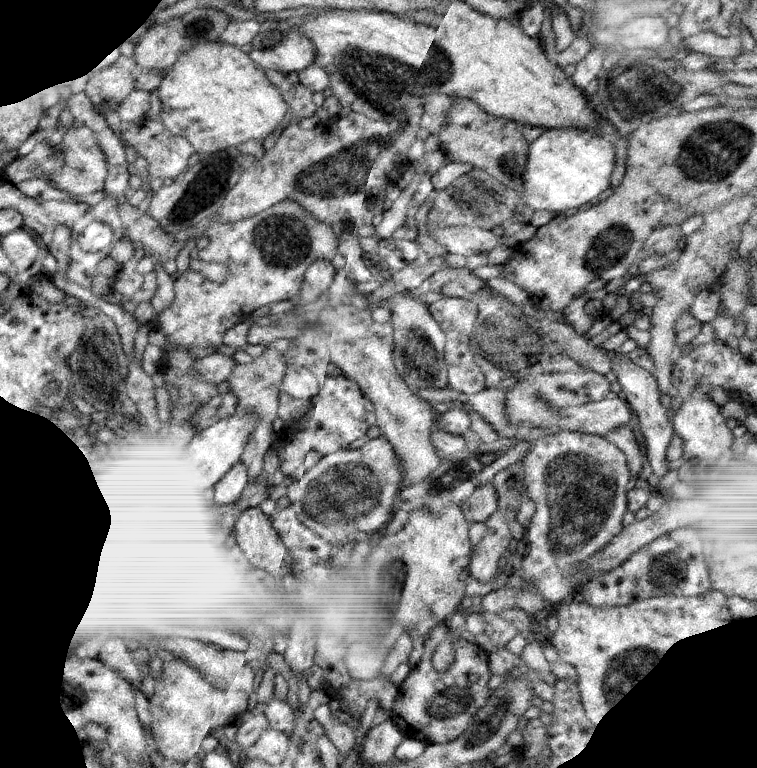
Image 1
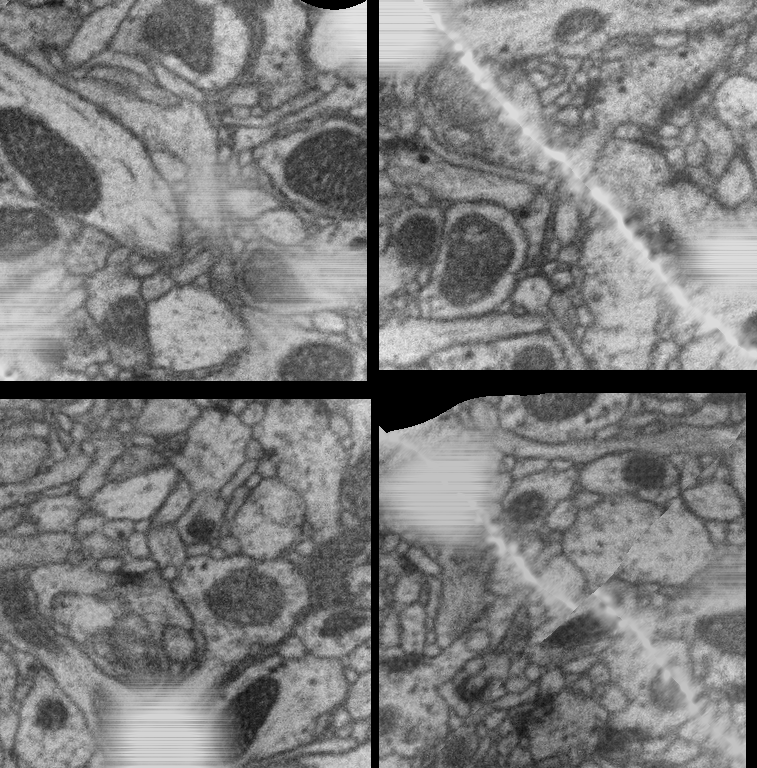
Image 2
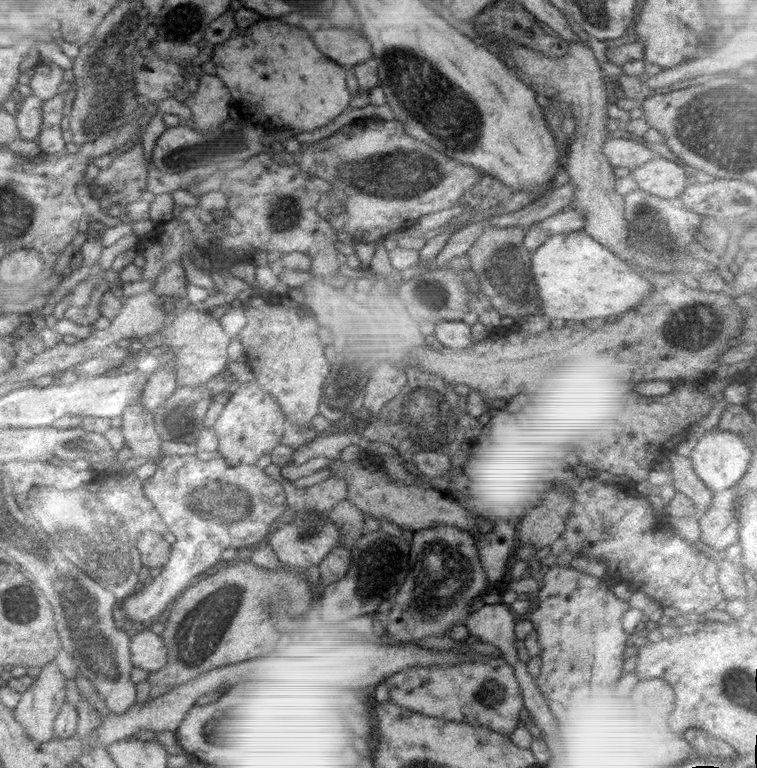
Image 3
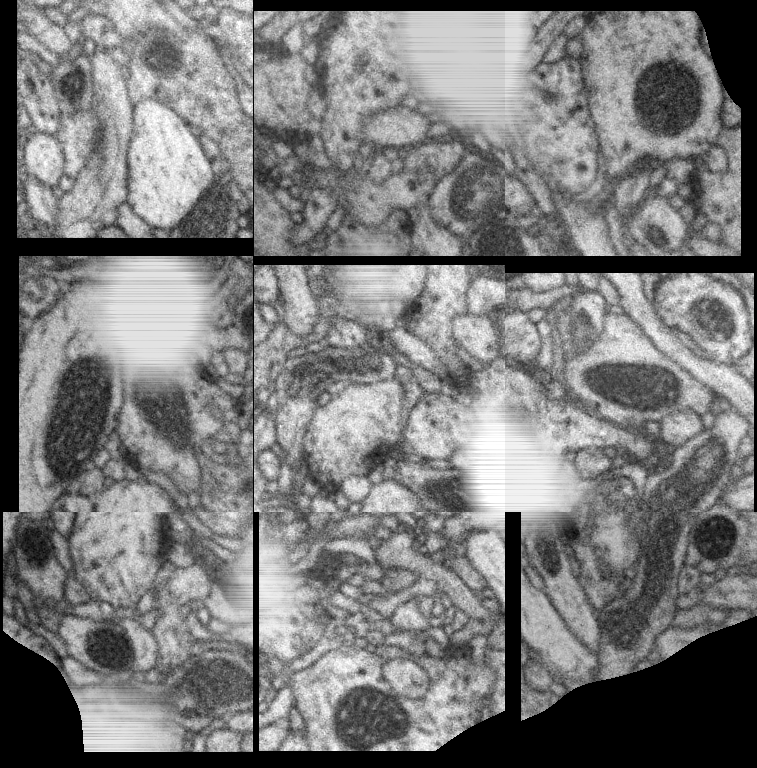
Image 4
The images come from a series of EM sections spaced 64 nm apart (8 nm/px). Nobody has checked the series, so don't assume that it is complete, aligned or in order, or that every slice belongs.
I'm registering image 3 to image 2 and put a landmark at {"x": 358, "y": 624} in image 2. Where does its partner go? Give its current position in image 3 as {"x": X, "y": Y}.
{"x": 330, "y": 532}

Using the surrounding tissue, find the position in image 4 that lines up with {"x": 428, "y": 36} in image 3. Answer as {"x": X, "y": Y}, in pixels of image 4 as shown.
{"x": 27, "y": 442}

